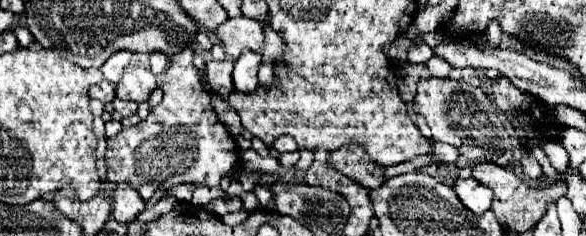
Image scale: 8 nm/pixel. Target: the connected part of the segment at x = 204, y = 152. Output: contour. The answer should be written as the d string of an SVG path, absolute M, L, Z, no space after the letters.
M190 48L178 50L174 56L170 56L170 64L162 80L162 90L164 98L160 100L158 106L150 108L150 114L142 122L130 128L122 128L116 136L107 139L106 178L110 182L126 182L134 188L140 188L144 184L172 188L182 182L218 186L220 178L240 162L240 148L236 146L234 138L228 134L226 126L218 120L210 104L210 96L204 92L204 86L200 82L198 68L192 62Z

